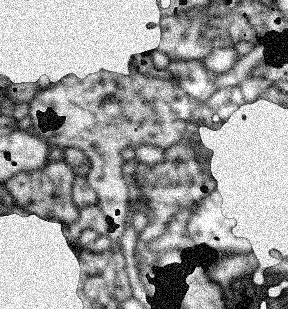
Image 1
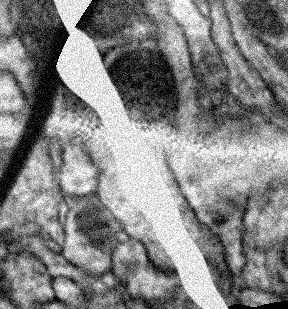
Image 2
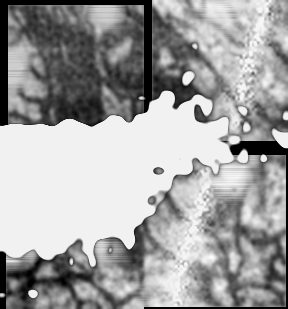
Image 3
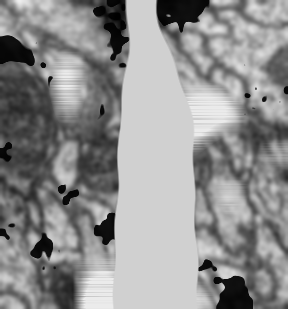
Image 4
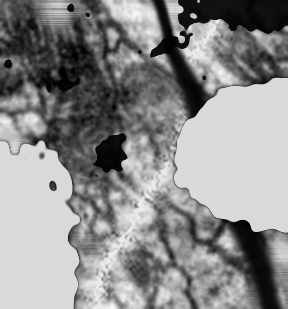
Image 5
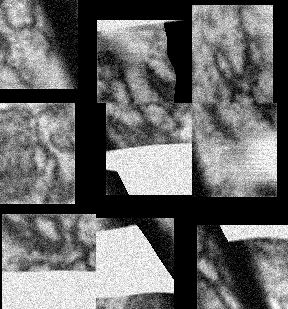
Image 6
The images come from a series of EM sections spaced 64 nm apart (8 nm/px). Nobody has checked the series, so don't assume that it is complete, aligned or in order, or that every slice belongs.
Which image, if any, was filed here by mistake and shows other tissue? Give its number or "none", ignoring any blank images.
1

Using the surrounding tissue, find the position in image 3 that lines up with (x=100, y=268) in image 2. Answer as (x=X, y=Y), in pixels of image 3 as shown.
(x=127, y=289)

